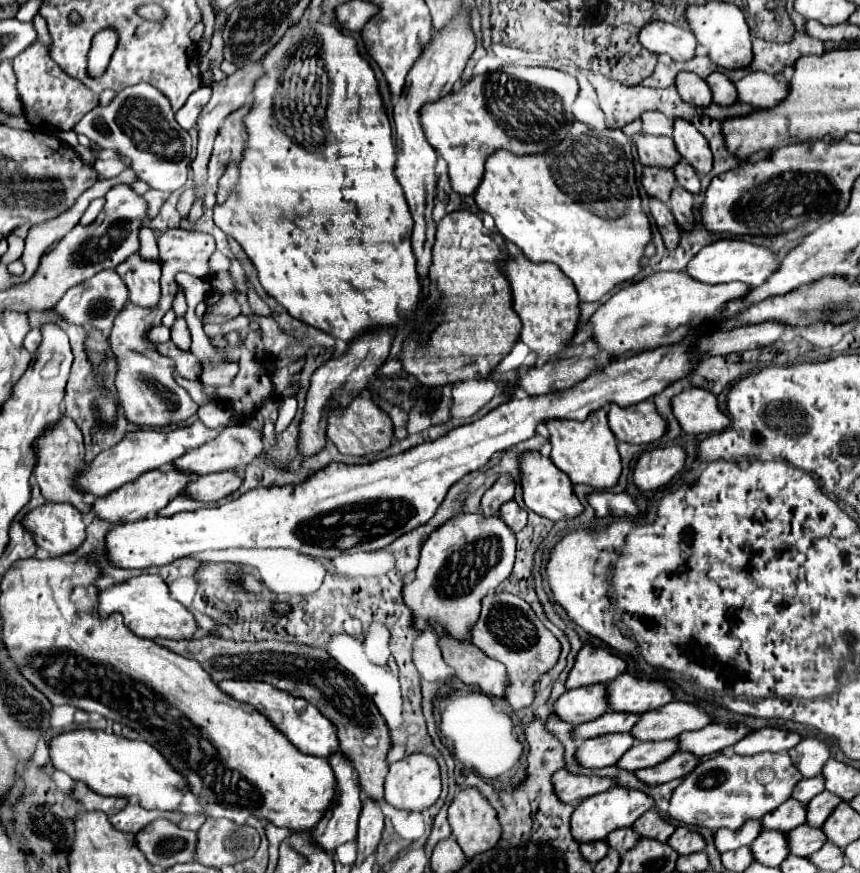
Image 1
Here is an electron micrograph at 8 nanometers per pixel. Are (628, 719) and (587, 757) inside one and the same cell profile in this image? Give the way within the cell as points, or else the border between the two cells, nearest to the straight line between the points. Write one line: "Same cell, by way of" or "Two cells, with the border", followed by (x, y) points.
Two cells, with the border (576, 741), (592, 739), (592, 737), (601, 737), (602, 735), (612, 733), (631, 732)

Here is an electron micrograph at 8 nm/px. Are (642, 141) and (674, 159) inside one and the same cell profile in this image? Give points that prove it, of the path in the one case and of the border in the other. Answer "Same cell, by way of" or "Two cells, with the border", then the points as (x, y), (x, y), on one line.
Same cell, by way of (666, 159)

